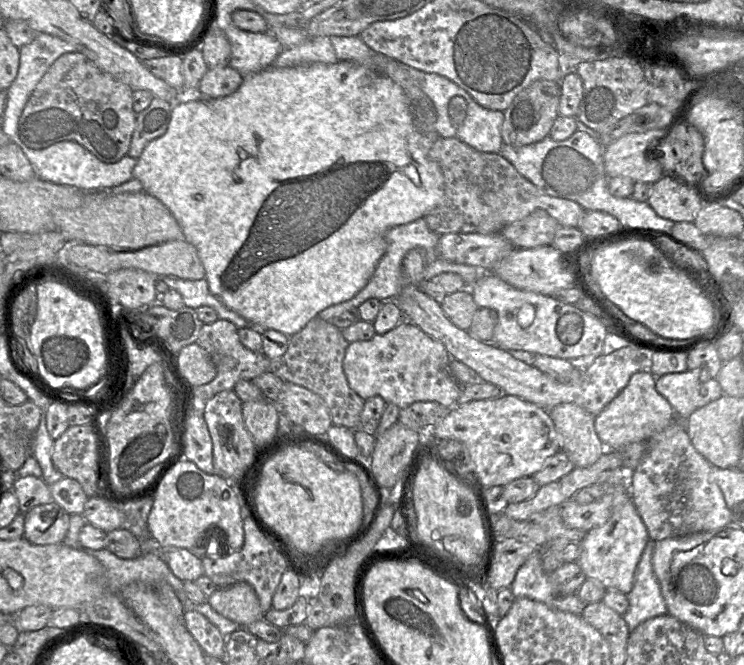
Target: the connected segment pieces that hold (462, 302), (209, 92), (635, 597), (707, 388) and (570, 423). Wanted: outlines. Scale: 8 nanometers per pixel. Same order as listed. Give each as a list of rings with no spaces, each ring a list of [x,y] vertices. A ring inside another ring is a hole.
[[[468,287],[466,290],[447,294],[441,302],[442,311],[458,328],[468,330],[478,309]]]
[[[228,66],[208,68],[198,89],[211,98],[221,98],[233,94],[241,86],[243,77],[239,71]]]
[[[649,540],[637,564],[634,585],[627,594],[629,607],[622,615],[629,631],[642,622],[668,613],[660,585],[653,571],[652,556],[655,542]]]
[[[692,370],[656,377],[657,392],[665,397],[679,419],[688,419],[696,409],[720,398],[724,392],[717,378]]]
[[[573,403],[549,410],[563,451],[576,468],[588,467],[606,451],[594,429],[594,417]]]

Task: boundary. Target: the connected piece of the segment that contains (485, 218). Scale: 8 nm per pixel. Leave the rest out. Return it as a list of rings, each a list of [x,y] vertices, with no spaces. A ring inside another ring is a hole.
[[[437,137],[430,147],[429,157],[439,165],[443,174],[444,197],[438,206],[424,216],[424,220],[429,229],[439,236],[449,233],[498,233],[505,225],[521,220],[537,209],[545,210],[560,226],[578,227],[585,212],[574,201],[551,197],[541,192],[501,154],[478,151],[457,138]]]

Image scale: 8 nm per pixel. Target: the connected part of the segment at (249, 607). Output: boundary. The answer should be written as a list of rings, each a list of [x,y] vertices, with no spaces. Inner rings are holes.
[[[247,582],[217,588],[207,602],[216,612],[239,626],[247,626],[263,618],[264,614],[254,588]]]

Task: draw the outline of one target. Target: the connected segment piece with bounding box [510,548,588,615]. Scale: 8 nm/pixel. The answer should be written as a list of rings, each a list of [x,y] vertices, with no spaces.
[[[538,550],[532,553],[524,564],[518,569],[515,578],[510,586],[510,589],[515,597],[528,598],[534,601],[545,604],[552,610],[568,612],[576,615],[581,615],[586,605],[576,594],[564,595],[560,594],[550,582],[549,574],[545,573],[542,567],[542,555]]]

